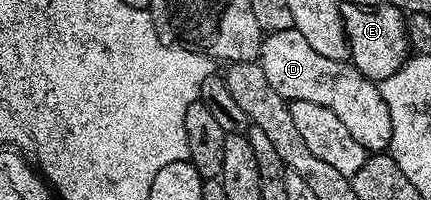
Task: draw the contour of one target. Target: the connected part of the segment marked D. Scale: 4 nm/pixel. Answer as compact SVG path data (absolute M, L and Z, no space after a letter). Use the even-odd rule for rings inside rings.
M293 27L283 31L269 32L262 40L262 52L257 62L262 64L268 85L280 93L284 100L312 101L332 109L340 122L352 133L352 138L360 141L368 153L386 153L390 150L392 119L388 117L388 107L384 105L381 86L375 80L364 77L349 61L332 61L332 57L320 57L312 45L308 45L304 33Z

